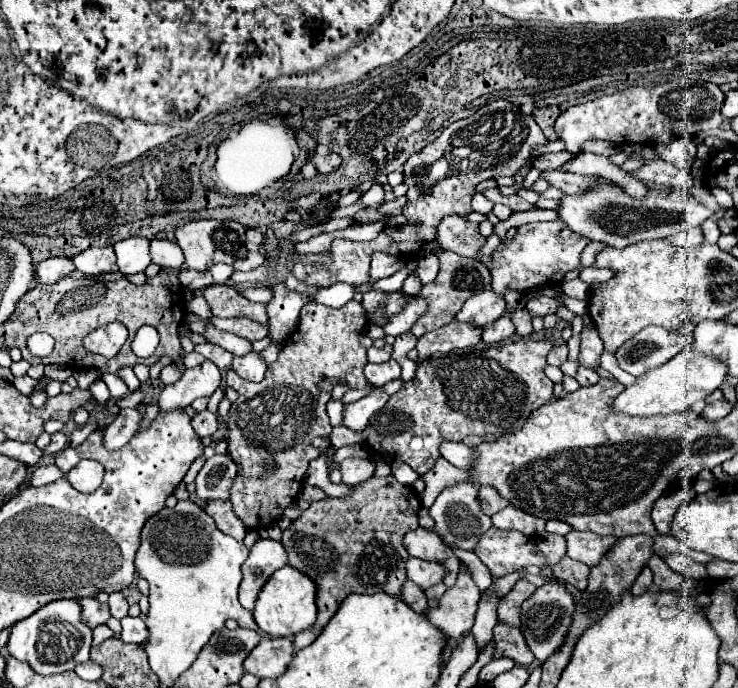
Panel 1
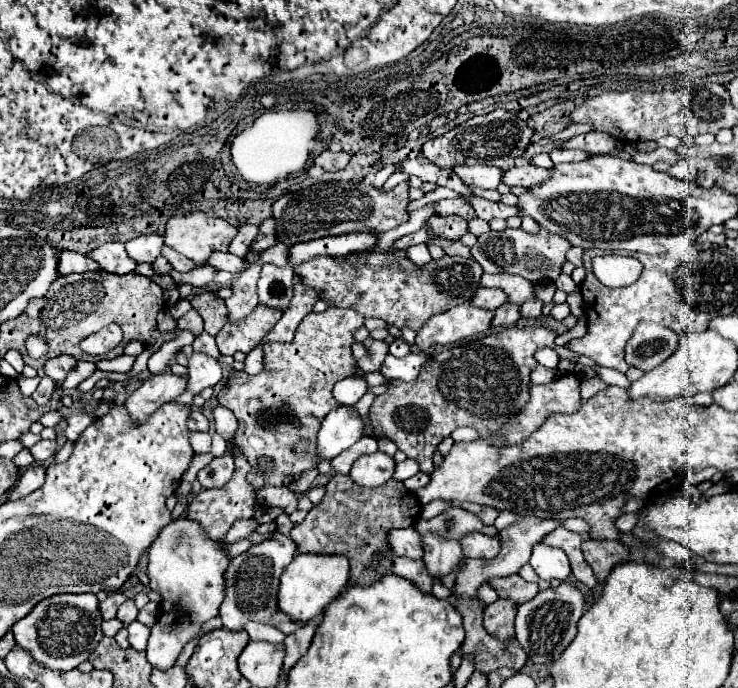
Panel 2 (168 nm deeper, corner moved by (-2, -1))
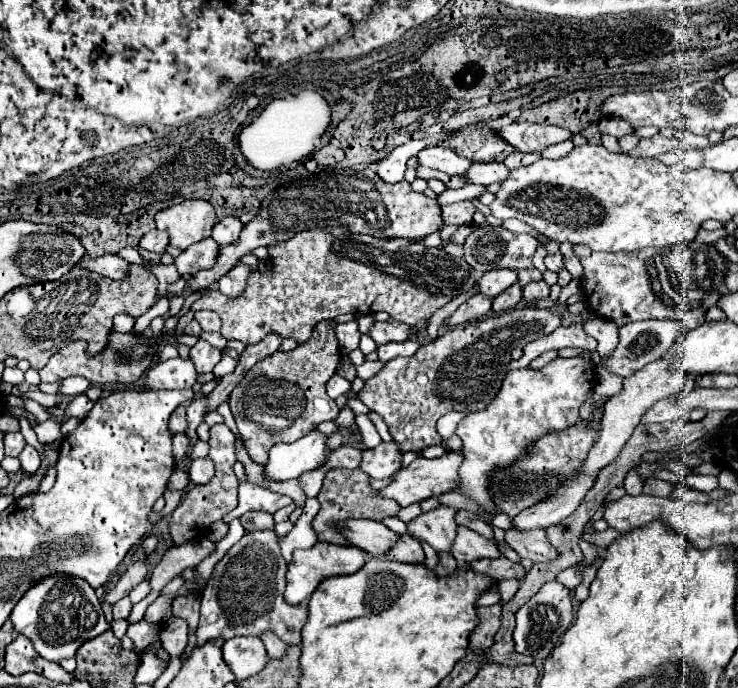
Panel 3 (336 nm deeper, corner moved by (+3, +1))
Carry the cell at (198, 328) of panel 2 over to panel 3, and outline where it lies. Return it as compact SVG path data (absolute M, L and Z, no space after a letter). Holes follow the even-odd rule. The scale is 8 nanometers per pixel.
M315 227L295 233L291 239L273 243L269 249L269 273L257 273L247 279L247 287L237 297L223 295L217 287L209 287L193 303L193 311L213 309L221 315L223 327L221 335L231 341L237 339L245 345L259 343L269 333L277 333L281 339L295 339L297 345L305 343L313 327L319 321L333 319L340 314L374 314L387 311L393 319L407 325L415 325L423 319L429 319L439 307L449 303L455 295L471 291L475 285L475 271L457 257L447 255L443 249L429 249L421 241L405 239L375 239L369 235L351 233L347 227Z

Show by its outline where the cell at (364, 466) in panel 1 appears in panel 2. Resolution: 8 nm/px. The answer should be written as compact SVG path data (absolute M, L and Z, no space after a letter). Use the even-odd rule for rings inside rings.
M376 451L372 455L362 455L360 459L356 459L348 475L356 485L380 487L392 477L392 473L394 473L394 459L390 459L386 453Z

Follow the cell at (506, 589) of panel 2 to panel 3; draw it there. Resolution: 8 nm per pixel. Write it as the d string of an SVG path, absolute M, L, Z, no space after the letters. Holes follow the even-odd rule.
M503 555L495 557L495 559L479 559L479 561L471 561L469 565L473 571L477 573L485 573L489 577L495 577L497 581L505 579L505 577L517 577L523 579L525 577L525 569L521 567L521 563L509 561Z

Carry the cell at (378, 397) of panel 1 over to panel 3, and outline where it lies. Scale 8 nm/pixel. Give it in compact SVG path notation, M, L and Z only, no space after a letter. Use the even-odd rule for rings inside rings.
M311 431L295 443L277 443L263 465L267 481L297 479L301 473L317 469L325 461L325 435Z

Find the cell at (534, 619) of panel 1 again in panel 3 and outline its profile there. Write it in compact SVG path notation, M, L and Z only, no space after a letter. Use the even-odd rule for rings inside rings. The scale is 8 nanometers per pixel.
M557 581L545 583L535 597L531 597L519 611L517 611L517 627L513 631L515 651L521 655L531 655L535 661L545 661L553 649L559 645L563 633L569 629L573 621L573 605L571 605L571 591Z

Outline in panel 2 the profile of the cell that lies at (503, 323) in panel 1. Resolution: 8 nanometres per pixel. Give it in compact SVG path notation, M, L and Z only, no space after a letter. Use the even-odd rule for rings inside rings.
M504 303L502 307L498 307L498 311L494 311L494 319L492 319L492 327L512 327L516 321L520 319L518 307L512 303Z

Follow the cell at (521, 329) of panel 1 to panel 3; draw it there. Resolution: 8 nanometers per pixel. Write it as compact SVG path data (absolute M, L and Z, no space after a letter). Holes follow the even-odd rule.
M541 279L541 281L531 281L523 287L523 299L527 301L539 301L549 297L549 285Z

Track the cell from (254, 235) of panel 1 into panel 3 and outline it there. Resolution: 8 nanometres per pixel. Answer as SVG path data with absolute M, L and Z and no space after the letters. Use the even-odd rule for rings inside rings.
M223 217L221 221L215 223L213 231L211 231L211 239L217 241L219 245L231 245L233 241L237 241L239 233L241 233L241 221L239 217Z

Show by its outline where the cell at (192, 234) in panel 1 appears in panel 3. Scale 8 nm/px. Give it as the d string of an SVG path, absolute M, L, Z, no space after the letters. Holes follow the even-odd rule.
M187 199L155 215L157 229L169 231L171 245L179 249L187 249L189 245L209 237L215 223L215 209L205 199Z

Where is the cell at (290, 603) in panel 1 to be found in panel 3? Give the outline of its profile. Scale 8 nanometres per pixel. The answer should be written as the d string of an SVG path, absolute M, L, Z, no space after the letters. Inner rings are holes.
M315 543L307 551L293 551L293 561L287 569L287 589L285 589L285 601L291 605L299 605L311 597L311 593L317 589L317 585L333 575L351 575L357 573L367 561L367 553L353 545L335 545L335 543Z

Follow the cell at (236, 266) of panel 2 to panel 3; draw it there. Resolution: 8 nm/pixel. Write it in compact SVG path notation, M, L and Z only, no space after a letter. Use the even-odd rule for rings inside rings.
M207 237L207 239L201 239L199 243L191 245L189 249L185 249L175 259L175 265L181 275L193 275L201 269L209 269L209 265L213 265L215 257L217 257L217 243L211 237Z

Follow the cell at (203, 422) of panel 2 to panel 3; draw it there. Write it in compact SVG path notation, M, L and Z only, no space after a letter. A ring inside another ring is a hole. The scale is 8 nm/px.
M179 405L173 411L171 419L169 419L169 431L171 433L183 433L185 431L185 425L187 425L187 421L185 421L185 405Z

